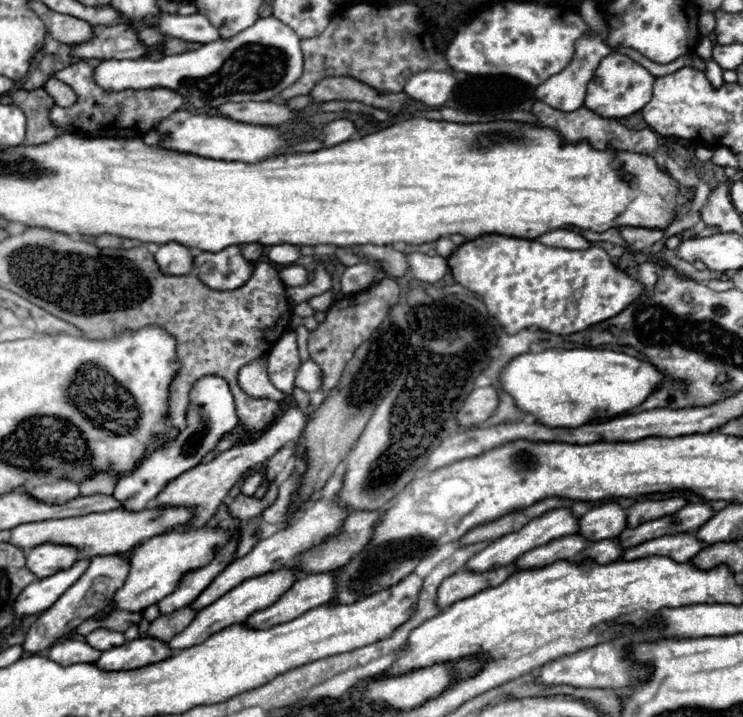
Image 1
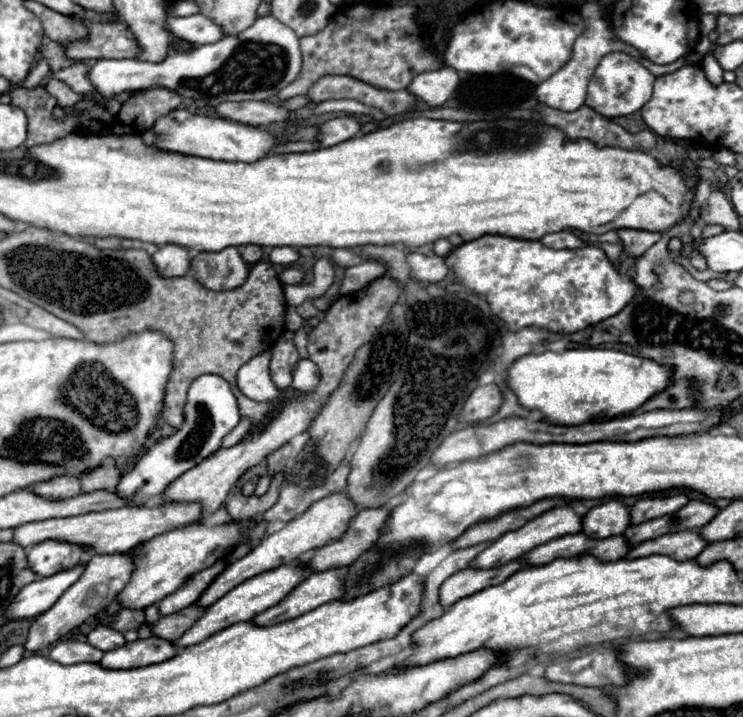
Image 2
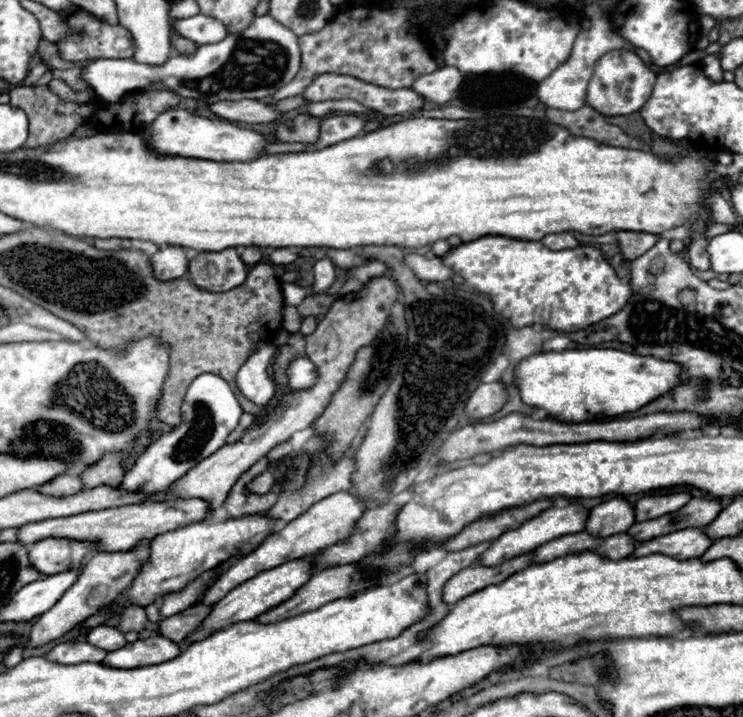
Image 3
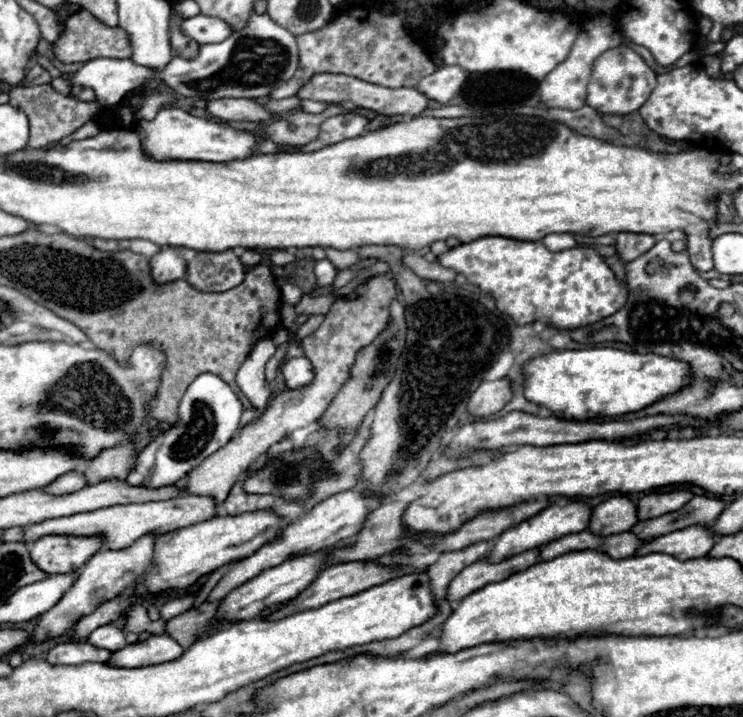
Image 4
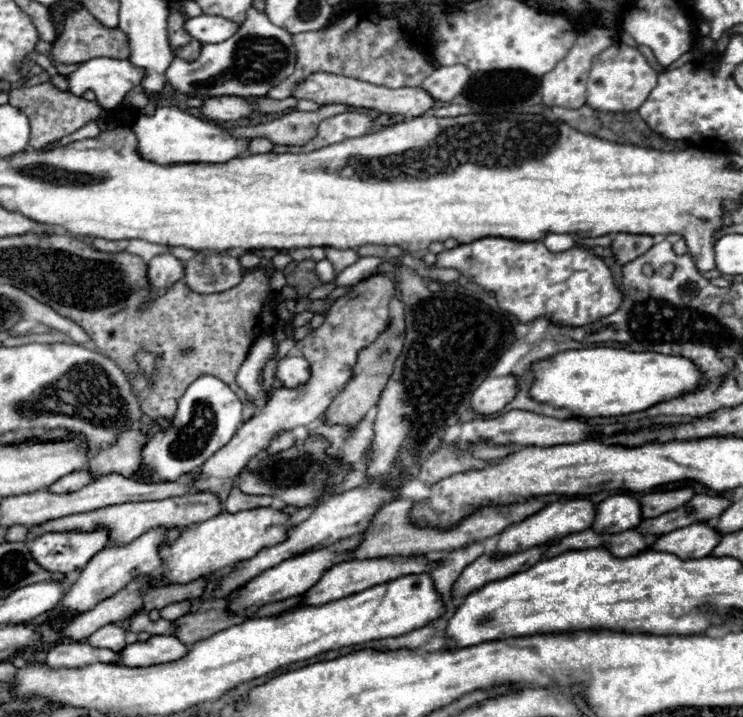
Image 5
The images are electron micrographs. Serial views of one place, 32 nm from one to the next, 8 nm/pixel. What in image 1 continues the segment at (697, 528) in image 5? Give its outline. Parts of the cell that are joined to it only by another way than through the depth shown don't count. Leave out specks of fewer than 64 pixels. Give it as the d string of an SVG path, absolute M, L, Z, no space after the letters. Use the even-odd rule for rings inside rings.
M686 532L686 534L662 536L662 538L648 540L640 546L624 550L620 558L622 560L636 560L636 558L648 558L648 556L668 556L674 562L688 562L702 548L704 548L704 544L692 532Z

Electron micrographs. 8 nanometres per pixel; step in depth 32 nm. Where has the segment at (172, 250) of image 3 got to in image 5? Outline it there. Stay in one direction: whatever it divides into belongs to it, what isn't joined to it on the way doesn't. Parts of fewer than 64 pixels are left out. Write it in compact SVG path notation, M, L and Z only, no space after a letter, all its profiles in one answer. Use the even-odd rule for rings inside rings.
M170 252L158 254L150 260L148 278L152 282L152 296L160 296L168 286L184 278L184 262Z

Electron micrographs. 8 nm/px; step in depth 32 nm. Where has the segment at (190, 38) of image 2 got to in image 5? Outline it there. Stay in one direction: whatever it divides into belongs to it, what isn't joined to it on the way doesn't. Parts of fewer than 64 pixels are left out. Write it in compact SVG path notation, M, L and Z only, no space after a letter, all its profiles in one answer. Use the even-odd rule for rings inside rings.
M196 16L184 22L184 30L196 38L200 44L210 44L210 42L224 42L228 40L236 30L238 24L220 18L220 16Z

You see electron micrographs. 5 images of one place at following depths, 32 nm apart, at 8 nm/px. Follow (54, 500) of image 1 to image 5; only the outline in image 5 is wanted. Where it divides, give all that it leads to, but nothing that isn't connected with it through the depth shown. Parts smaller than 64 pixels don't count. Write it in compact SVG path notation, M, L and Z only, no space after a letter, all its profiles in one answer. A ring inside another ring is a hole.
M70 472L68 476L62 476L60 480L56 480L52 486L48 486L50 492L56 494L64 494L64 492L76 492L80 488L84 488L86 484L90 484L92 478L88 472Z

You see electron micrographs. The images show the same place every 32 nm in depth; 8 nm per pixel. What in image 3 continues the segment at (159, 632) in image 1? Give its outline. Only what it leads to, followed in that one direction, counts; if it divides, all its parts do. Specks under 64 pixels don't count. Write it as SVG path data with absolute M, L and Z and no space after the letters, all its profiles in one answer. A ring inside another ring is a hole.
M194 604L190 608L186 608L184 612L178 612L176 616L170 618L162 618L160 624L160 636L170 638L172 642L176 642L180 648L186 648L188 644L184 644L184 638L210 614L212 606L204 606L204 604Z

